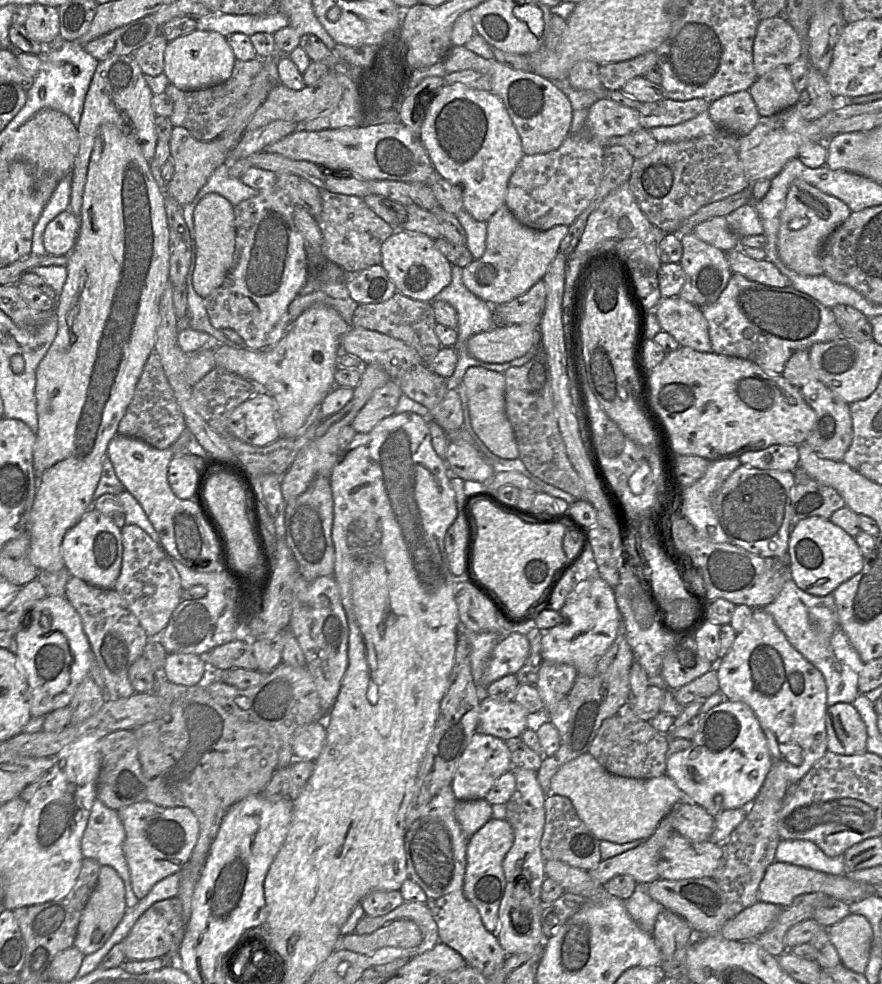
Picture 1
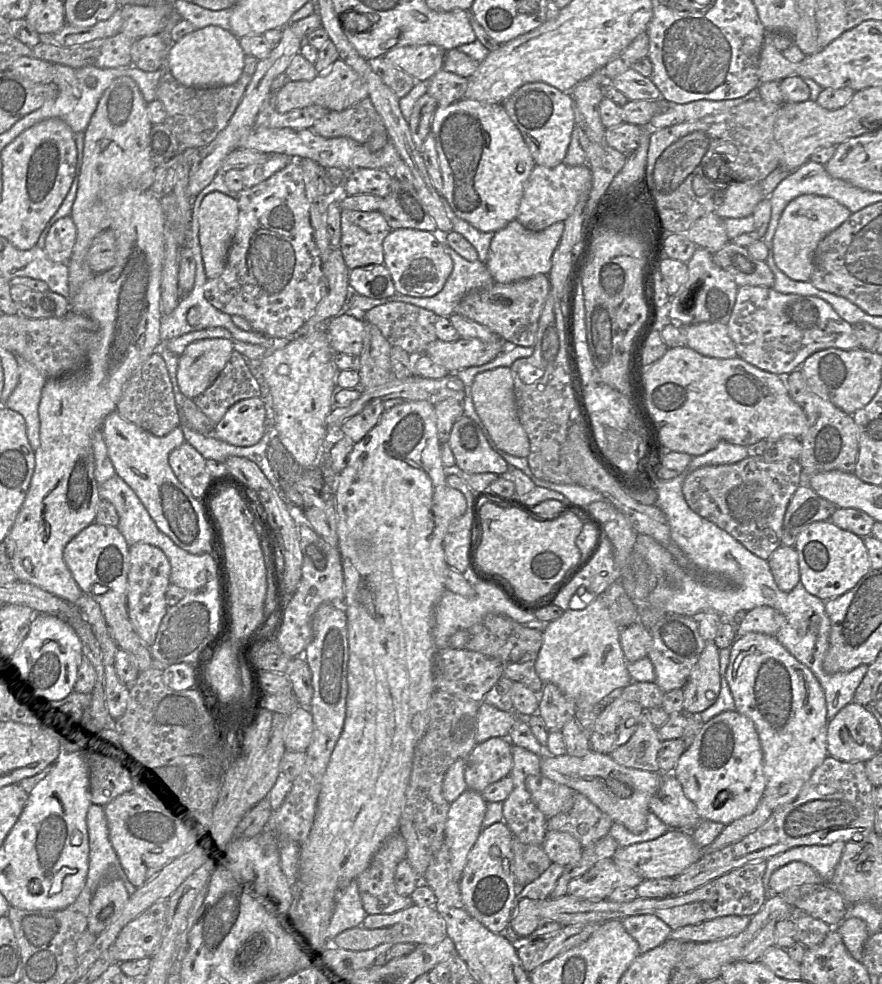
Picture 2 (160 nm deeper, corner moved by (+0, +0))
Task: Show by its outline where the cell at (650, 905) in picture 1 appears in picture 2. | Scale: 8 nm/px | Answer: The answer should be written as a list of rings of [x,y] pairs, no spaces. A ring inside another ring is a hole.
[[[651,914],[629,916],[622,922],[625,930],[638,943],[641,954],[663,944],[672,932],[665,922]]]

